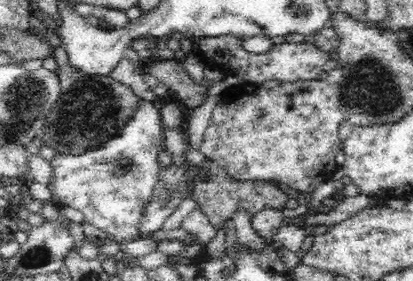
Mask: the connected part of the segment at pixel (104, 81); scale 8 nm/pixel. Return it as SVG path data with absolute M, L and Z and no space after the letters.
M56 47L55 60L59 68L55 71L62 83L62 93L51 109L40 135L44 145L53 147L59 155L80 155L90 149L99 148L127 123L139 98L117 79L109 76L91 76L73 70L67 62L68 54L63 47Z

